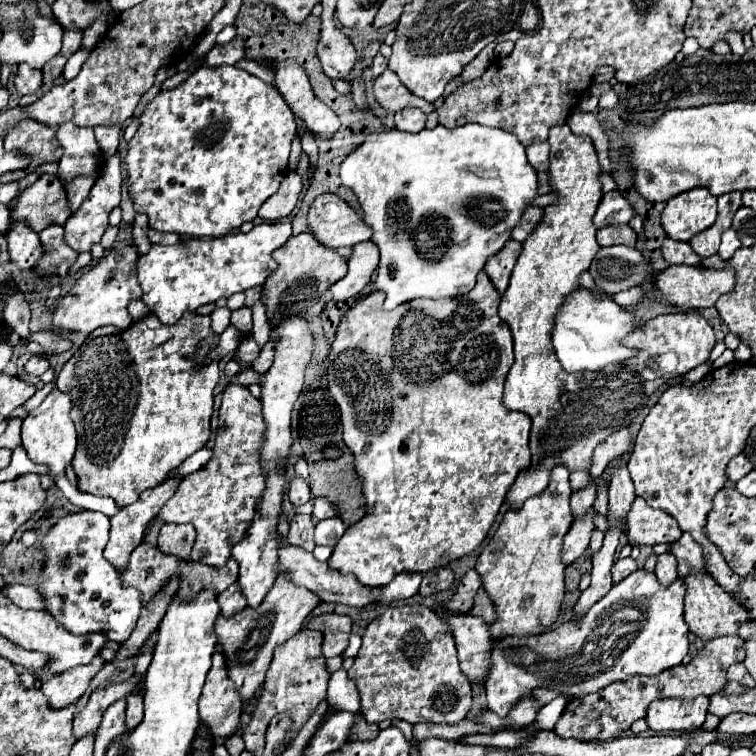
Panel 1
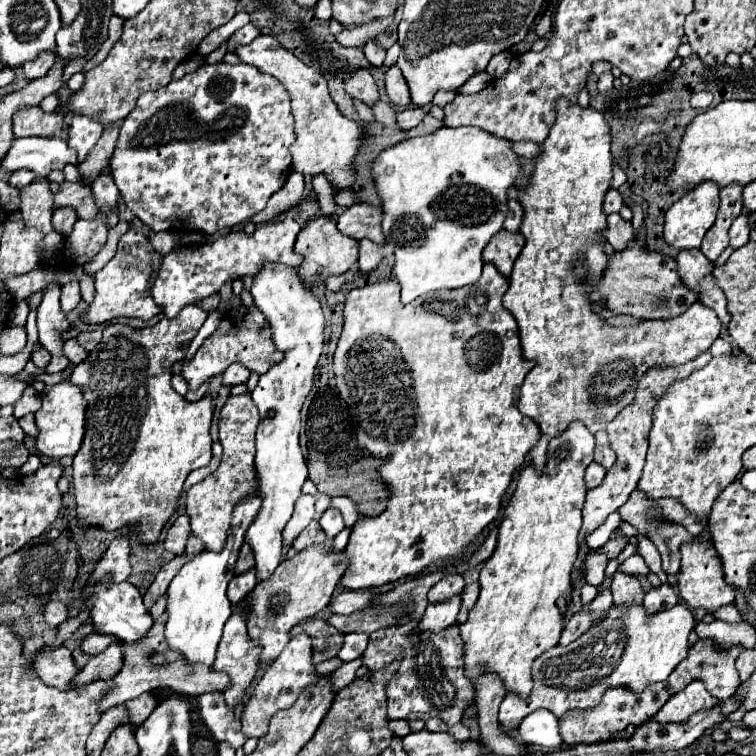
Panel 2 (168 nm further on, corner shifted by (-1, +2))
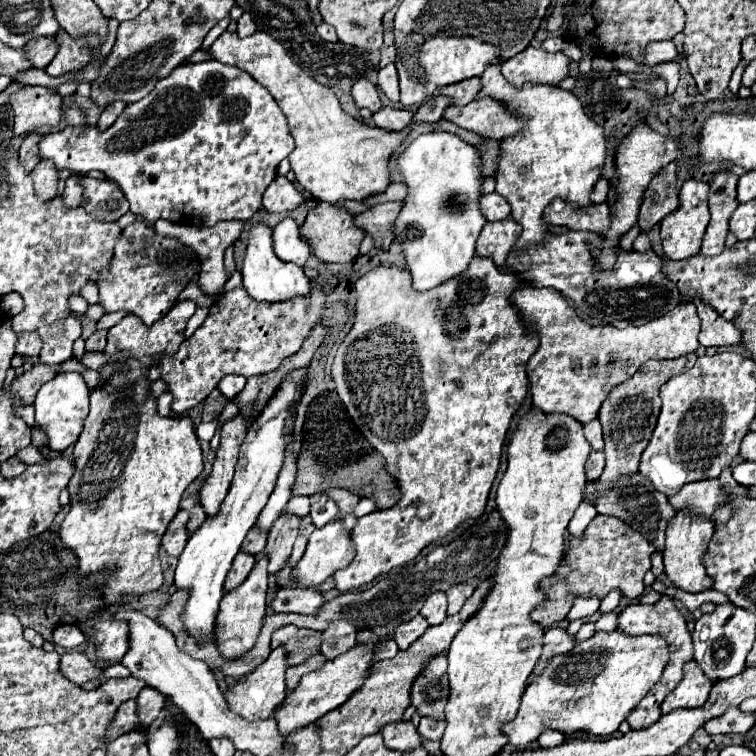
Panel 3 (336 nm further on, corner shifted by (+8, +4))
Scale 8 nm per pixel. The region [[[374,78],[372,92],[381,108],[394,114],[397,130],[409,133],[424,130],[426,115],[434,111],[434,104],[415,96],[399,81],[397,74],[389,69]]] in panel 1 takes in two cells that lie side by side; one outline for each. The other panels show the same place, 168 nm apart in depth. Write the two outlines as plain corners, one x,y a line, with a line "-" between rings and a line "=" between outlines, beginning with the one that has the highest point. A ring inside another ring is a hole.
385,69
378,77
374,77
372,92
375,95
377,103
389,114
394,114
403,110
403,108
419,108
425,115
434,111
432,103
427,103
424,98
415,96
399,81
395,72
=
407,107
394,113
395,126
397,130
417,133
424,130
426,125
426,115
419,108

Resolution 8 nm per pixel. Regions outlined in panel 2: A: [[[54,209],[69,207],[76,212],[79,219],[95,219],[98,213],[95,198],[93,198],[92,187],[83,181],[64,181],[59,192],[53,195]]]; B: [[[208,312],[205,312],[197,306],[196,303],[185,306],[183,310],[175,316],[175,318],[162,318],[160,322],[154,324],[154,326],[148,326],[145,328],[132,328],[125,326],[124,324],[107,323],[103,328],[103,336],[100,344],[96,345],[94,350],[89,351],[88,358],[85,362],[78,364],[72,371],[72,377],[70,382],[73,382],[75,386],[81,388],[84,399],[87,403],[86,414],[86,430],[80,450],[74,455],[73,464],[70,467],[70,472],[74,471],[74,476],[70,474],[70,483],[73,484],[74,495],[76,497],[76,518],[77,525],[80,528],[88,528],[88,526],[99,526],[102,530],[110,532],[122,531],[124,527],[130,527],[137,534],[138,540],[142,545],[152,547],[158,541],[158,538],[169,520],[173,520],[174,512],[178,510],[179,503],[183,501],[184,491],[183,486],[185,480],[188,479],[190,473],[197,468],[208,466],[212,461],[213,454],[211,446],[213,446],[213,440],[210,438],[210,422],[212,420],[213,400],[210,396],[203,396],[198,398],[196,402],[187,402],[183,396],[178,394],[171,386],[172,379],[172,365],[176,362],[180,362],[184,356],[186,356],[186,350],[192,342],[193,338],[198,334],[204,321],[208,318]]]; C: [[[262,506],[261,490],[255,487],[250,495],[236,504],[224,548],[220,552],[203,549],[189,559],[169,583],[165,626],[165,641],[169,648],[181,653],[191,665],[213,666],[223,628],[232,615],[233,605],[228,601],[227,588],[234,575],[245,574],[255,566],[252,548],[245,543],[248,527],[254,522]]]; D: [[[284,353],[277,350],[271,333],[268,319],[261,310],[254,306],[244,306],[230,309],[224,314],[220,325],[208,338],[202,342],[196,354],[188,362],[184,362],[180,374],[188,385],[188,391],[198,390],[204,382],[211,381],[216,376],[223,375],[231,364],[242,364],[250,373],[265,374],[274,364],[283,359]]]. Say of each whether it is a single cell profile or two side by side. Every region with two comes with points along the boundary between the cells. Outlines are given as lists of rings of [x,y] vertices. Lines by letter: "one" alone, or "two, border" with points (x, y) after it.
A: one
B: one
C: two, border (244, 542), (241, 545), (233, 567), (235, 574)
D: one

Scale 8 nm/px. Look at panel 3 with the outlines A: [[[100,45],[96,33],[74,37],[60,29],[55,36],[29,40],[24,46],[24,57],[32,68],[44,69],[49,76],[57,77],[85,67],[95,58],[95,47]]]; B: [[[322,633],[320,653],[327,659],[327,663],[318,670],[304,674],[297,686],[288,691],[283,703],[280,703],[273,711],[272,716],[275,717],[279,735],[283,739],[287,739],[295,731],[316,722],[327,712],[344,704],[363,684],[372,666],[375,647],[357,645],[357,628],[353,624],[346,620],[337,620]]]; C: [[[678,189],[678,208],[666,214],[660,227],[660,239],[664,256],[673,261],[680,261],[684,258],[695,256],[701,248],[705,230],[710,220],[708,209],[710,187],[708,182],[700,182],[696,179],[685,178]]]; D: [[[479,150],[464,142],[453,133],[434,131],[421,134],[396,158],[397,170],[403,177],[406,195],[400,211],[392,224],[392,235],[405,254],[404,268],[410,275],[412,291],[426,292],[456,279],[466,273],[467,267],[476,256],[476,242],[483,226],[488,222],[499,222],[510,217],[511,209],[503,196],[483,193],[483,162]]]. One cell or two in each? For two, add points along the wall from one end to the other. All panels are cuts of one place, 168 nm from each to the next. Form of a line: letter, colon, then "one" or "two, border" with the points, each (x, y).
A: two, border (54, 36), (56, 52), (44, 68)
B: two, border (356, 644), (349, 651), (327, 661)
C: one
D: two, border (483, 193), (479, 202), (482, 213), (488, 220)

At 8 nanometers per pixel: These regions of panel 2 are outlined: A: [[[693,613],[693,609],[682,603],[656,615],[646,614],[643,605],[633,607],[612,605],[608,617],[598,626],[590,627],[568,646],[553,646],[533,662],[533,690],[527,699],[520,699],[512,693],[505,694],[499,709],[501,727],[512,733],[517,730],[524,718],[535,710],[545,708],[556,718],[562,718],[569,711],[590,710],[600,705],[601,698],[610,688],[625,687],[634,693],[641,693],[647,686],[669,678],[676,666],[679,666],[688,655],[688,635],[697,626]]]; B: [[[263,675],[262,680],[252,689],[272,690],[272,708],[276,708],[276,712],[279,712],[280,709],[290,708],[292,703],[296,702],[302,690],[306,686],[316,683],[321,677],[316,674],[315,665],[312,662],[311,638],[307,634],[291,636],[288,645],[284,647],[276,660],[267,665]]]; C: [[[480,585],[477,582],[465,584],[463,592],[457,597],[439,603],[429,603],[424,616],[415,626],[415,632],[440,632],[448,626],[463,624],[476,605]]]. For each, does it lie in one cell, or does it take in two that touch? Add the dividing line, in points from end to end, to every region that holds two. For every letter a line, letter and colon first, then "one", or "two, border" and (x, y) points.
A: one
B: one
C: two, border (461, 595), (460, 606), (456, 616), (457, 624)

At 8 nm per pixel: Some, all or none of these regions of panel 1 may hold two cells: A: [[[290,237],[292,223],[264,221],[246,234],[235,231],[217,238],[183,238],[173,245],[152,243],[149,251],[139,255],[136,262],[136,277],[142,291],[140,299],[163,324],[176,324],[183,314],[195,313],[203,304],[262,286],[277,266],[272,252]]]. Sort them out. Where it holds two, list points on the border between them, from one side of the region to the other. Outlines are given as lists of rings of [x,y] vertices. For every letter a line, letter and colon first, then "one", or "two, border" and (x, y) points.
A: one

